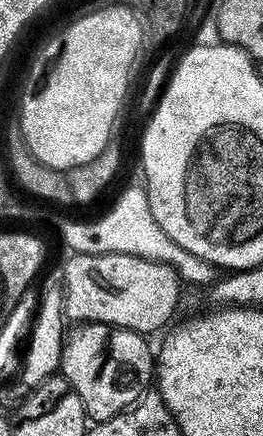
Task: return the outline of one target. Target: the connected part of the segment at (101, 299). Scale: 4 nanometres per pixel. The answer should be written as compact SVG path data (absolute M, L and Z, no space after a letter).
M111 252L100 255L72 254L71 260L63 267L63 295L61 307L68 320L76 324L104 323L112 329L124 327L137 331L140 335L150 336L150 331L159 331L175 315L179 307L180 275L169 264L142 259L129 253Z

